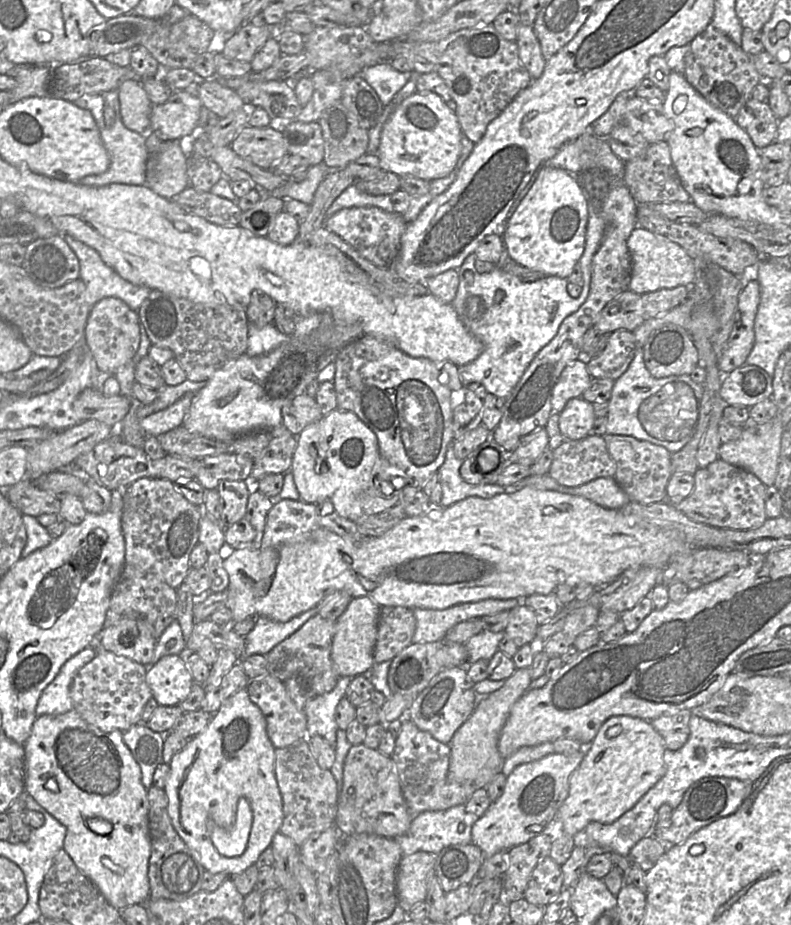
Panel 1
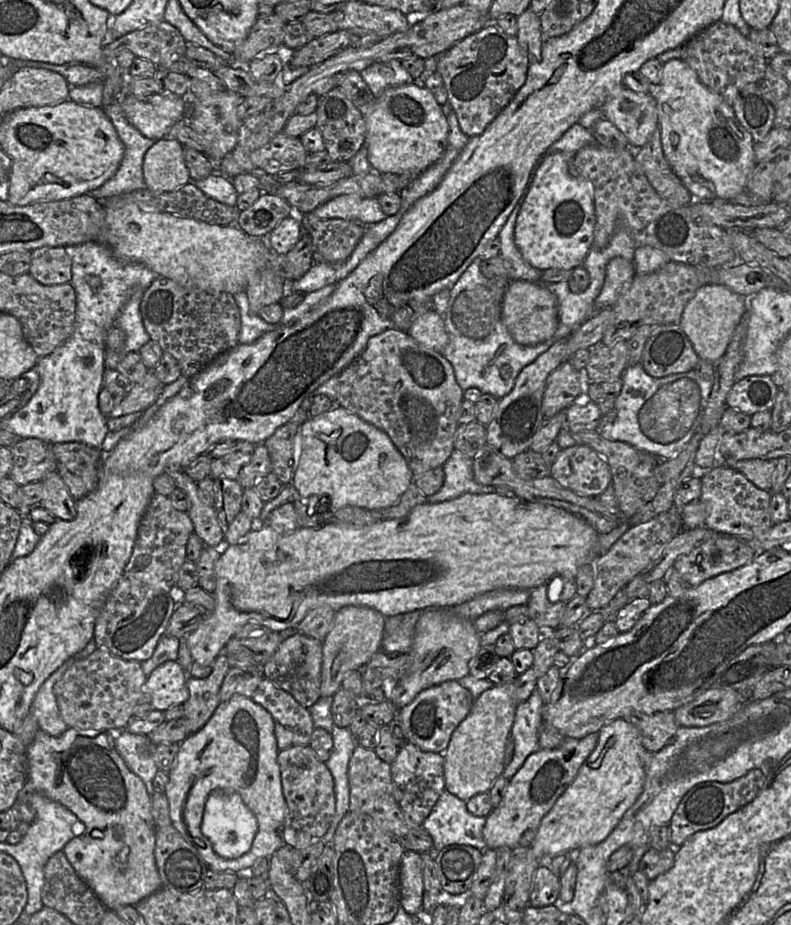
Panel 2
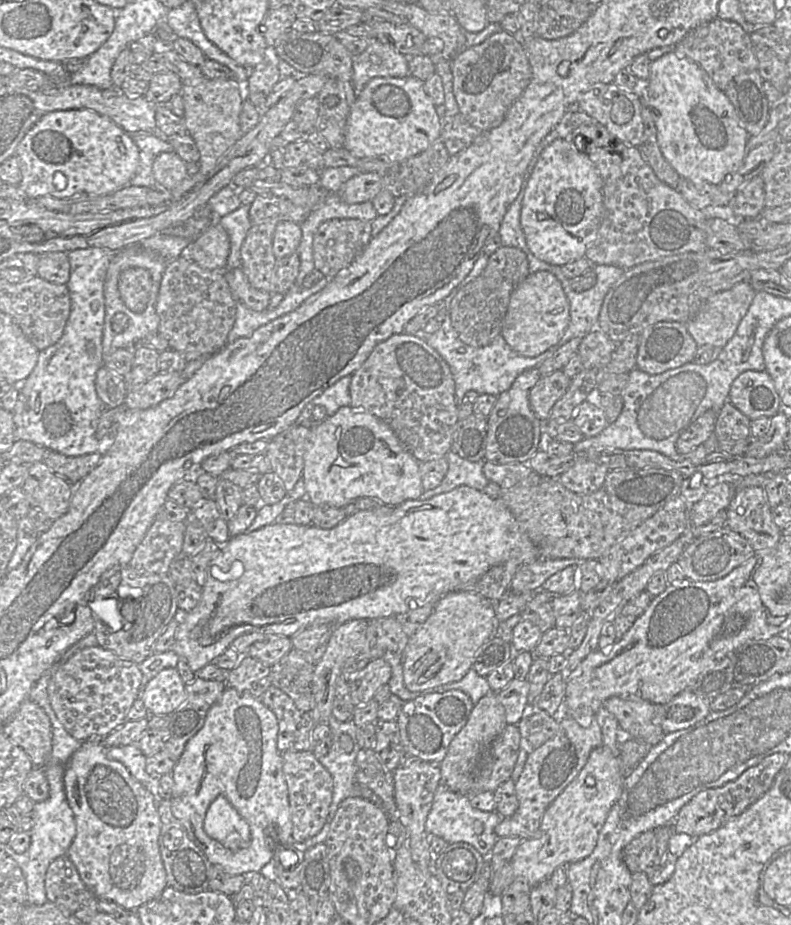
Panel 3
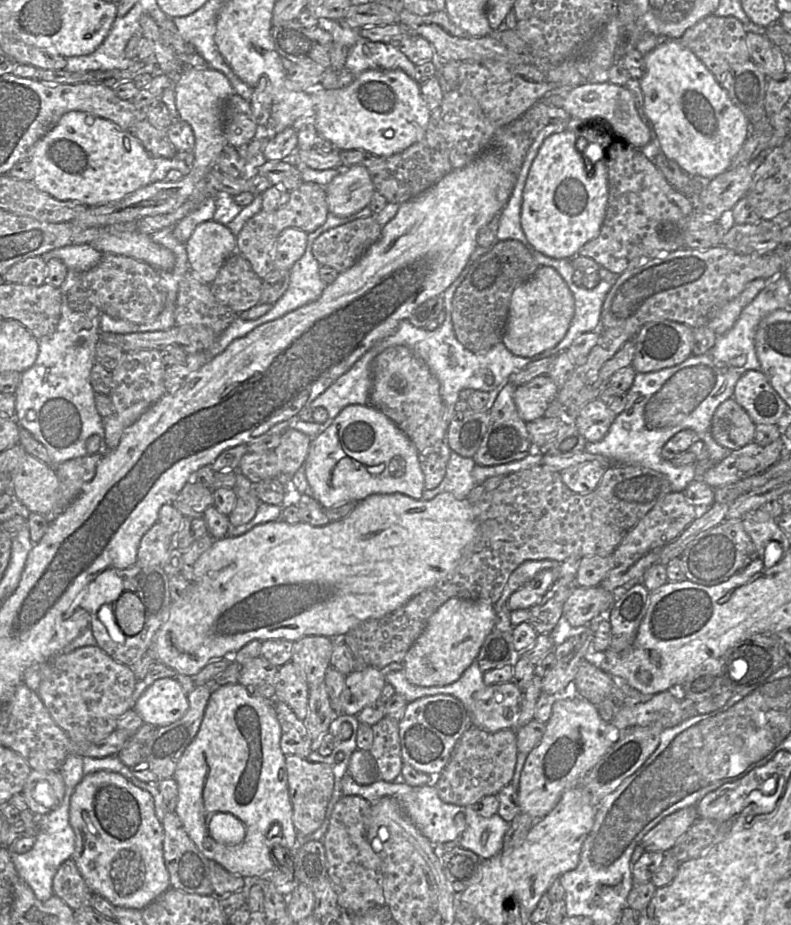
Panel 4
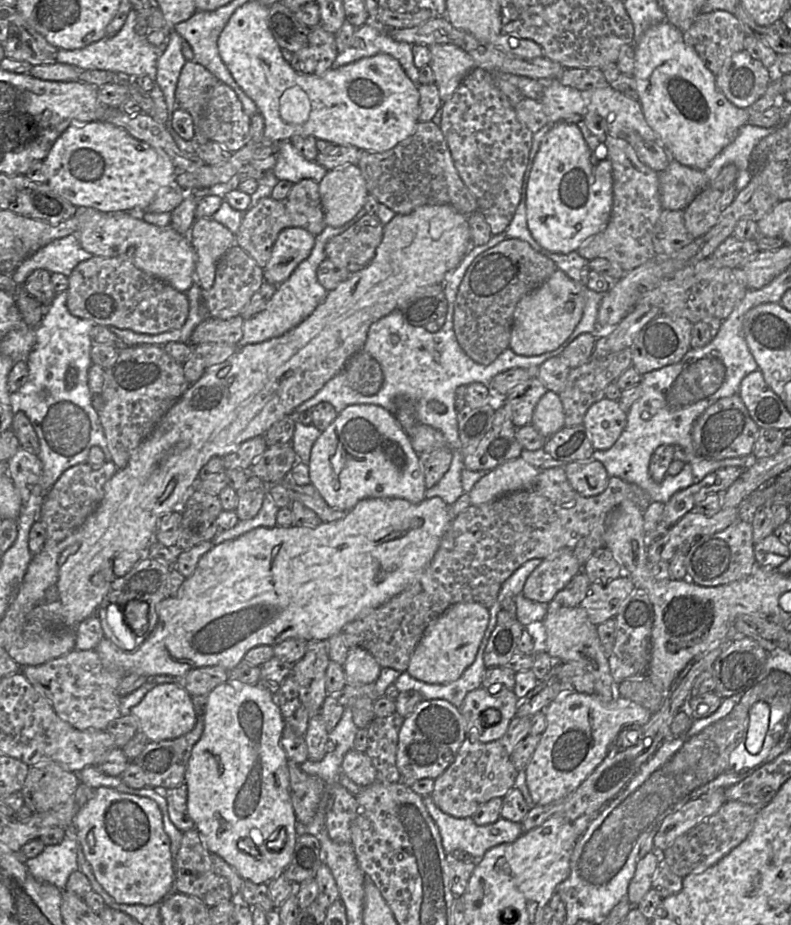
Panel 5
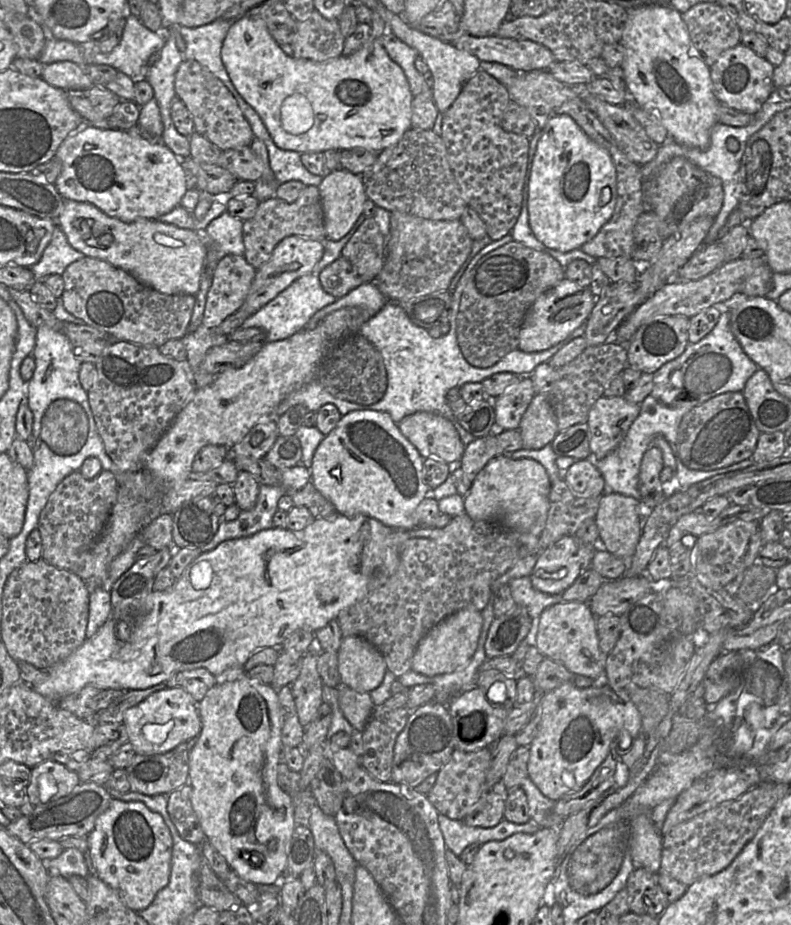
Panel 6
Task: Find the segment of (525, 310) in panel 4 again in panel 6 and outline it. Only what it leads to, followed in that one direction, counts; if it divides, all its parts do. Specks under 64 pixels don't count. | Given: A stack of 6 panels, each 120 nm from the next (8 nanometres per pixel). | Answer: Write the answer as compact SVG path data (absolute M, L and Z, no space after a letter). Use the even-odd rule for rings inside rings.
M564 278L540 295L529 309L519 335L518 349L531 353L549 349L586 322L597 298L589 288Z

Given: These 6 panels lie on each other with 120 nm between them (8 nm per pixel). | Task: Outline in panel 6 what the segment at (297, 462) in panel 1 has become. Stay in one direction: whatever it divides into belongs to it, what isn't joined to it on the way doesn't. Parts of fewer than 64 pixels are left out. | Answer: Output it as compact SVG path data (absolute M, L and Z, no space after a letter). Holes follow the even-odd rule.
M359 410L352 411L341 417L336 427L324 437L323 441L317 447L312 466L310 468L311 482L315 488L327 498L335 507L337 513L345 515L347 517L353 517L356 515L366 515L374 518L394 529L412 530L418 528L420 524L415 519L415 509L419 506L424 498L427 497L429 492L429 486L424 481L424 458L419 454L418 450L409 442L409 440L402 434L397 423L393 421L391 416L386 412L378 412L372 410Z

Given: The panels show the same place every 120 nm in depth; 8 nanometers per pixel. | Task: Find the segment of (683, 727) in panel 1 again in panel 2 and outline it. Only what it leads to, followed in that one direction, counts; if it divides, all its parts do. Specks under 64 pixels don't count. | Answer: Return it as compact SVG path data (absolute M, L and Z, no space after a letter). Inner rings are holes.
M672 711L653 714L635 712L626 715L624 720L639 729L642 745L650 753L657 753L672 744L680 727Z

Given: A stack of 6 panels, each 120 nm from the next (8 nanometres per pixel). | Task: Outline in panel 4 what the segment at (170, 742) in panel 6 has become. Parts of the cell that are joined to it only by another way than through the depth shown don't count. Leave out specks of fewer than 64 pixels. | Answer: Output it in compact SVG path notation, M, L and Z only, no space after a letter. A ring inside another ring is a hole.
M176 678L154 681L138 699L135 710L144 723L158 728L179 720L189 708L186 694Z

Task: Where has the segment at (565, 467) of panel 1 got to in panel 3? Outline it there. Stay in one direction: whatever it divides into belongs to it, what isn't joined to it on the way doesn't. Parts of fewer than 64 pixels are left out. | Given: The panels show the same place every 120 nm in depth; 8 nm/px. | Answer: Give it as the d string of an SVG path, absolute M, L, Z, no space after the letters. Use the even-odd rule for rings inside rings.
M579 458L576 463L563 472L558 479L568 490L577 494L592 494L605 482L609 469L604 464Z

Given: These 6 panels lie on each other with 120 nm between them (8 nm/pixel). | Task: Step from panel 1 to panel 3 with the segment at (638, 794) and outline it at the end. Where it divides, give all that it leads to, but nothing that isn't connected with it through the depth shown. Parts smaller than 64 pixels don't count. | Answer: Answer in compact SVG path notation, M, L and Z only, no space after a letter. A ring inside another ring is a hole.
M604 707L600 708L596 716L602 731L602 745L591 751L586 764L577 777L570 782L548 806L536 834L530 839L522 840L511 861L499 872L493 874L492 871L489 891L492 894L497 894L494 896L502 896L503 892L517 877L526 878L531 888L545 880L550 880L550 876L558 866L583 860L588 857L596 847L599 832L603 827L612 806L621 796L625 779L620 771L619 765L619 743L617 739L620 725L618 720Z

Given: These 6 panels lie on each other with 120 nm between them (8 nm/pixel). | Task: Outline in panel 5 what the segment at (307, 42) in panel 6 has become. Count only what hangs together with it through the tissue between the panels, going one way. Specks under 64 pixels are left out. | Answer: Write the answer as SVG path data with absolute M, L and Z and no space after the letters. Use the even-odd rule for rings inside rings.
M320 24L310 28L308 44L293 53L292 68L301 75L322 75L332 67L338 55L335 34Z

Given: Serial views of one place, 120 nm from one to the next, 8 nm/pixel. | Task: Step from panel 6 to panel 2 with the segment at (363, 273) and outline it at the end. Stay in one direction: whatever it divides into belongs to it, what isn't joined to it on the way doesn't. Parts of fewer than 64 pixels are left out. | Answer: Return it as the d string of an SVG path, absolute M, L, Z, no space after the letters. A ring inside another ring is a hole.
M312 212L298 215L300 224L311 237L313 247L329 264L347 260L365 233L365 225L345 219L320 219Z

